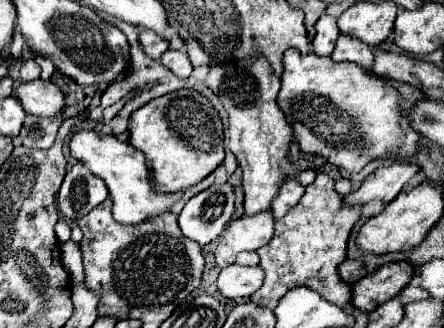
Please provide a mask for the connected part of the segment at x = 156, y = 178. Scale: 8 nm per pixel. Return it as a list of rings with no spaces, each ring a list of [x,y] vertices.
[[[176,90],[150,100],[128,120],[130,144],[146,154],[152,186],[160,192],[178,192],[206,178],[224,160],[222,120],[206,96],[196,90]]]

